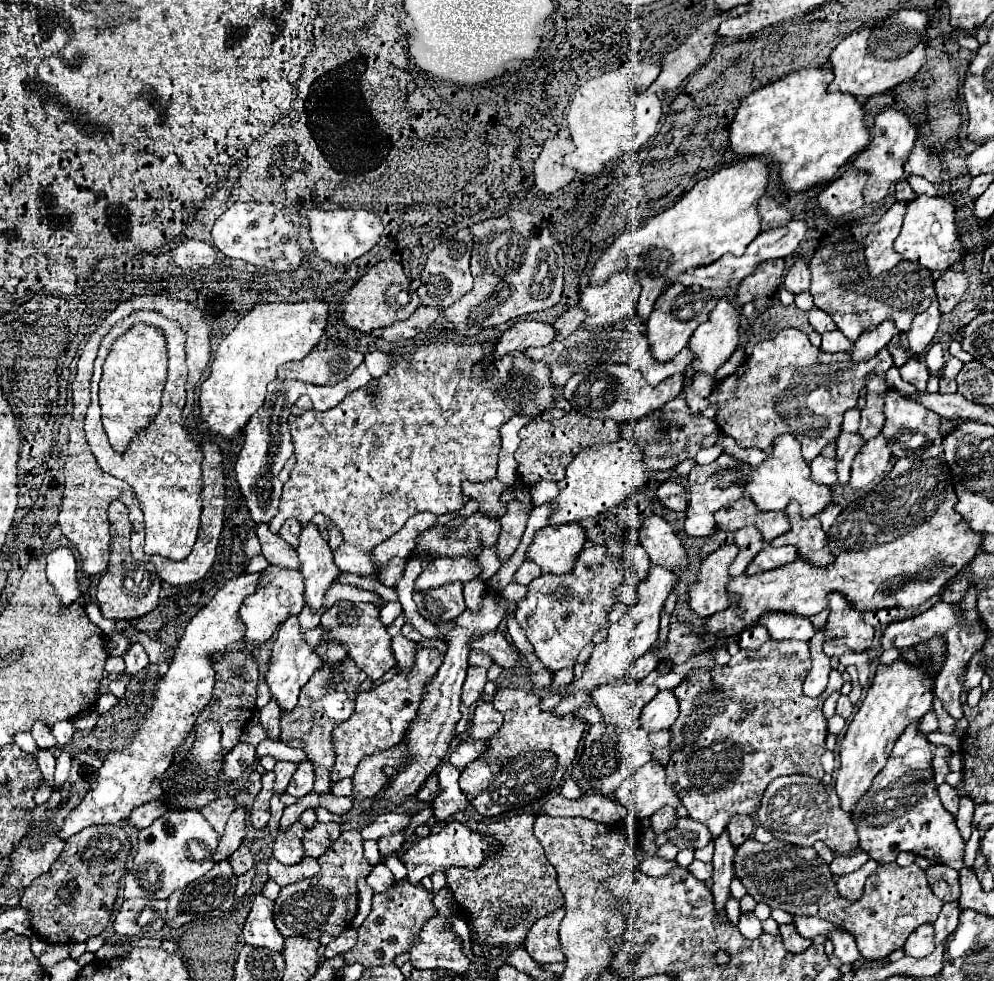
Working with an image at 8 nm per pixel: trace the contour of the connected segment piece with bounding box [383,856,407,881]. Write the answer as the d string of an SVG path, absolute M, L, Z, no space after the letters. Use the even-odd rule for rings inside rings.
M391 856L383 863L393 873L395 880L398 881L407 876L407 869L397 856Z

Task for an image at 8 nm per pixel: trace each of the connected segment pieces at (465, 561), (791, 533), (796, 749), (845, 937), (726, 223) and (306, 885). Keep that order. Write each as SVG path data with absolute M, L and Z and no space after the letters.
M473 555L437 557L431 563L433 563L433 571L429 567L425 567L425 571L415 581L415 591L441 587L441 585L453 583L453 581L467 583L481 573L481 567L477 565L477 557L473 557Z
M817 517L791 523L791 529L783 537L787 545L799 547L799 555L805 561L811 561L815 565L827 565L833 559L833 553L827 547L827 533L823 531Z
M767 641L759 651L741 649L731 657L727 667L713 669L693 669L691 677L673 689L677 693L681 713L671 725L673 745L669 767L669 783L681 797L689 817L701 821L709 827L713 839L721 833L733 815L745 813L753 815L761 807L761 797L769 783L781 775L807 773L817 779L823 779L825 771L821 767L821 755L827 751L827 719L823 717L825 699L839 691L843 677L839 671L831 671L827 689L811 699L803 695L803 681L809 675L811 657L807 643L773 643Z
M833 929L827 933L827 939L831 939L835 951L833 955L839 957L843 963L853 963L857 957L859 957L859 949L857 949L857 943L853 939L853 935L849 935L847 931L843 929Z
M749 157L731 167L719 169L715 175L699 181L685 193L671 209L653 217L641 229L625 231L597 261L591 283L601 283L615 271L627 269L641 279L639 317L647 319L655 299L665 289L665 281L681 275L687 267L709 265L725 253L743 255L747 245L759 235L761 215L757 211L759 199L771 175L771 161L763 157Z
M357 829L343 831L337 843L319 859L319 873L287 885L275 901L275 925L285 937L319 939L323 933L341 935L351 927L357 913L357 879L371 873L371 865L363 857L363 837Z

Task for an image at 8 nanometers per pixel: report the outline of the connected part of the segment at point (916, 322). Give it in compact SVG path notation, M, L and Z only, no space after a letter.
M935 303L925 313L917 315L917 319L913 319L911 329L907 331L909 351L913 355L925 355L925 351L929 349L929 345L937 333L939 321L941 321L941 313Z

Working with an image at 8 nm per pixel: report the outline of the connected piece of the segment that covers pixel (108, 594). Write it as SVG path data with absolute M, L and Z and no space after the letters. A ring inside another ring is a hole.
M113 501L109 505L109 517L113 523L113 543L111 543L111 561L109 567L103 571L99 585L97 585L97 603L101 615L105 619L137 619L151 613L159 603L161 579L157 569L145 569L143 563L137 563L129 553L129 539L131 539L131 523L129 523L129 509L121 501Z

